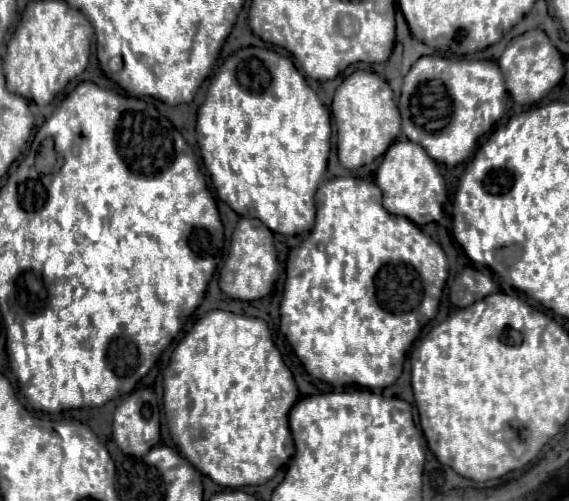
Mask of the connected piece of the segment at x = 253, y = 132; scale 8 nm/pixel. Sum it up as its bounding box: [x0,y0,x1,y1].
[197,47,331,235]

